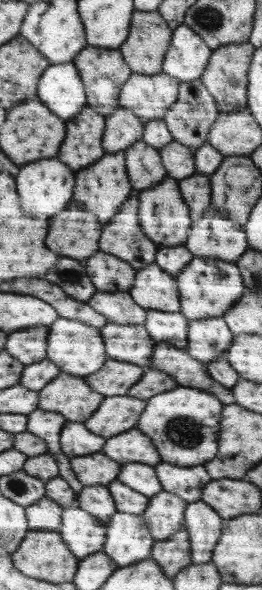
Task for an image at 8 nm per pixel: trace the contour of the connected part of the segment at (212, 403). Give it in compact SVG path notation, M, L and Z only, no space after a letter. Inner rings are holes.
M179 386L161 396L152 396L149 408L145 408L145 416L141 416L141 424L137 424L137 428L153 436L153 444L158 452L161 448L161 456L165 456L163 462L182 467L205 465L215 459L219 452L224 405L218 397L203 389Z

